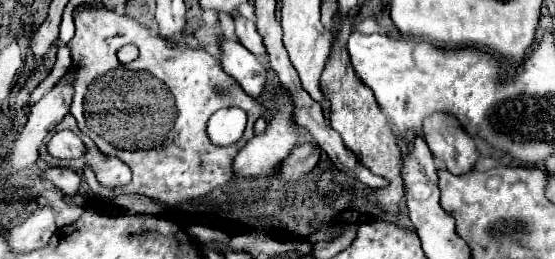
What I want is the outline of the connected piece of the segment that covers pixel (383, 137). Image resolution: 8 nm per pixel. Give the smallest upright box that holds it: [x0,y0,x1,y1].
[321,39,403,213]

